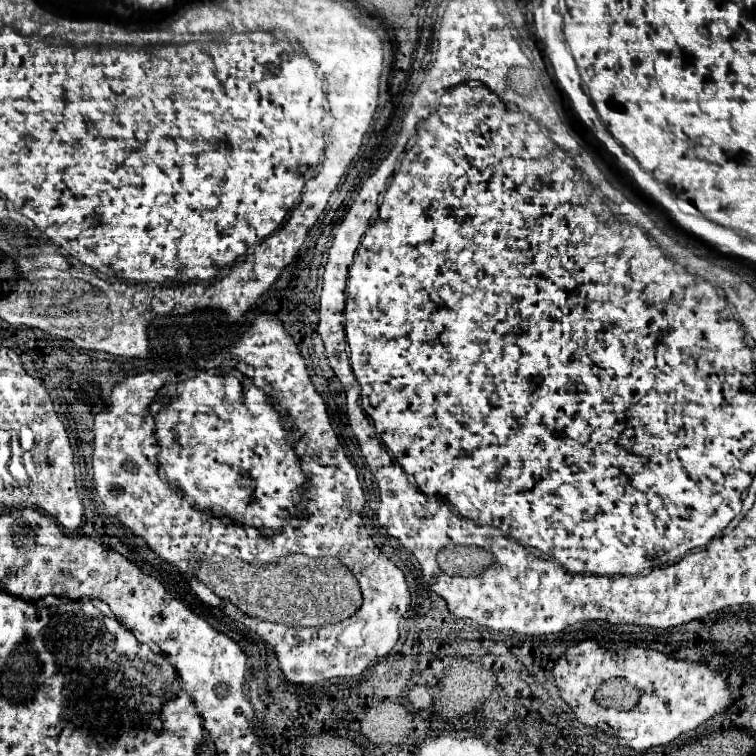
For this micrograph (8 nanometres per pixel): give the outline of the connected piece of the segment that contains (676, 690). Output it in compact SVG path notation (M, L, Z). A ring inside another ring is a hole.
M582 640L574 646L570 646L554 664L552 668L554 682L560 690L562 700L572 708L578 722L586 726L610 726L620 740L622 746L630 746L634 750L646 750L652 746L664 746L678 738L680 734L686 734L694 728L698 728L704 720L708 720L714 714L720 714L726 710L726 706L732 702L728 682L708 668L706 664L696 664L688 660L674 660L666 654L646 650L640 646L630 646L624 650L606 652L602 650L594 640Z

